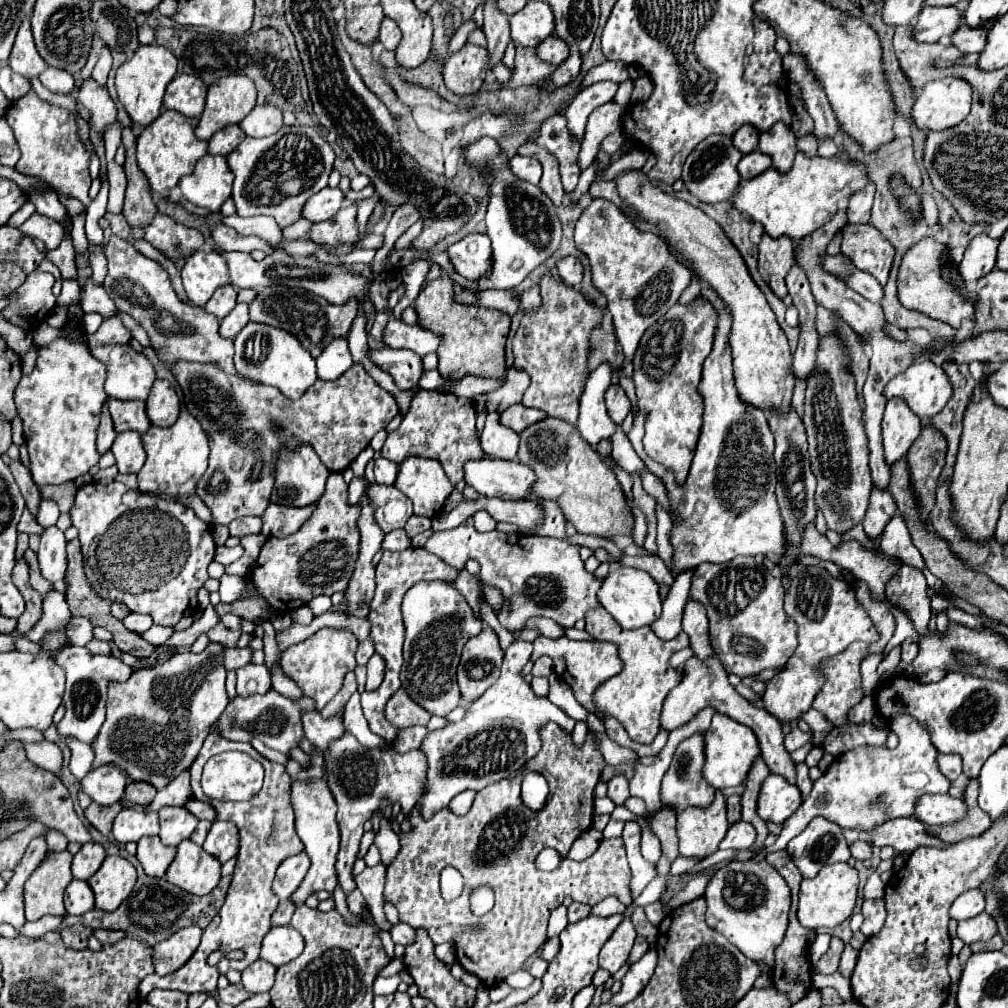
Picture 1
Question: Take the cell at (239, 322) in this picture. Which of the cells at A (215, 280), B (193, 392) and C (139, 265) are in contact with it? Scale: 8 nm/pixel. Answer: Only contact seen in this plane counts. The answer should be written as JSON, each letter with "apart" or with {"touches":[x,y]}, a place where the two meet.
{"A":"apart","B":"apart","C":{"touches":[220,334]}}

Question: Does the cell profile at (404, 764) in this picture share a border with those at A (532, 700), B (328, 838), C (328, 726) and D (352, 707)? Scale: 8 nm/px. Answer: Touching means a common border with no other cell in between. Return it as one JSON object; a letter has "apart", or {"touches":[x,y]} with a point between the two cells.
{"A":{"touches":[425,767]},"B":{"touches":[337,825]},"C":{"touches":[333,740]},"D":{"touches":[362,743]}}

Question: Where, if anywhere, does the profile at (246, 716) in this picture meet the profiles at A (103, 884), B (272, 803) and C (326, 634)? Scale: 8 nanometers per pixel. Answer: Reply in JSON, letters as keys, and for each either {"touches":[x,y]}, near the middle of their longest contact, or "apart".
{"A":"apart","B":{"touches":[230,740]},"C":{"touches":[311,699]}}

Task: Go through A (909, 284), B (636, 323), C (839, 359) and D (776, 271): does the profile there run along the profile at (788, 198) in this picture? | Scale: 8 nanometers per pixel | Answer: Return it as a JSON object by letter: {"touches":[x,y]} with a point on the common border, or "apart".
{"A":"apart","B":"apart","C":"apart","D":{"touches":[780,237]}}

